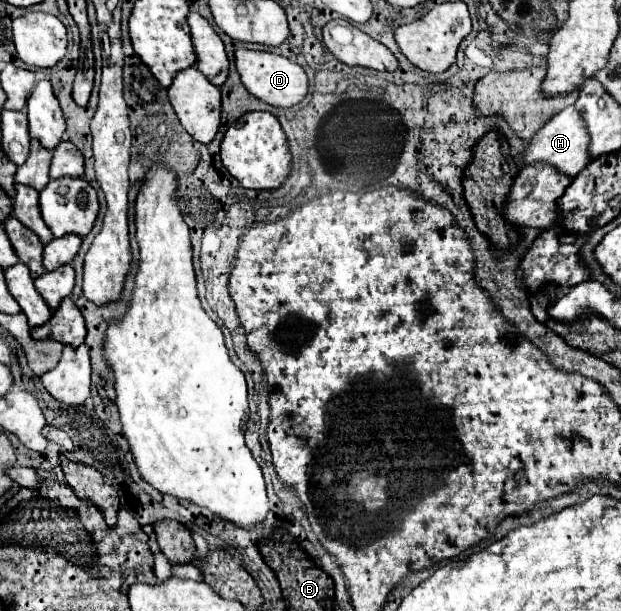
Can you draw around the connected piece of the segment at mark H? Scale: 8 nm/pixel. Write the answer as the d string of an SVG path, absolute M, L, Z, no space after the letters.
M566 107L560 113L556 113L554 117L550 117L544 123L544 127L530 141L524 143L520 169L528 167L528 165L534 165L534 163L550 165L550 167L554 167L558 173L562 173L566 177L576 177L576 173L580 173L584 169L584 165L590 163L586 125L584 125L580 113L574 107Z

